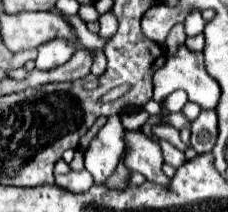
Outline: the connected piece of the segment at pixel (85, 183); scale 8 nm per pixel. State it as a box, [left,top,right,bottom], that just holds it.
[58,170,94,192]

